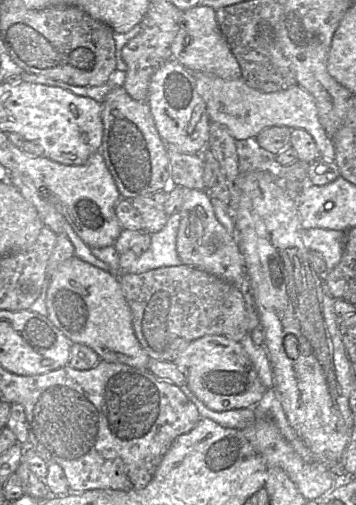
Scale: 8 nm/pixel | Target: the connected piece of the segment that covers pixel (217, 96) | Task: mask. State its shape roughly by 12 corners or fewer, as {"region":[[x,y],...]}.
{"region":[[193,72],[210,122],[235,140],[272,126],[305,130],[335,160],[313,96],[264,93],[243,78]]}

